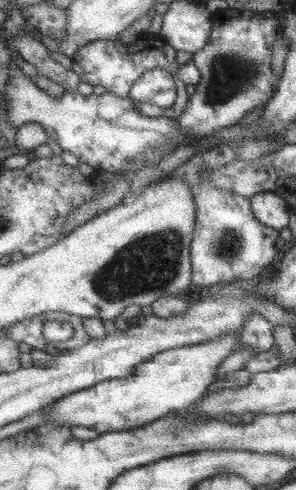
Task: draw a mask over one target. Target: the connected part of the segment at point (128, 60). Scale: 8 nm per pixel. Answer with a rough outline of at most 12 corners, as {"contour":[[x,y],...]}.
{"contour":[[162,33],[99,39],[74,58],[83,82],[132,98],[143,75],[180,74]]}

